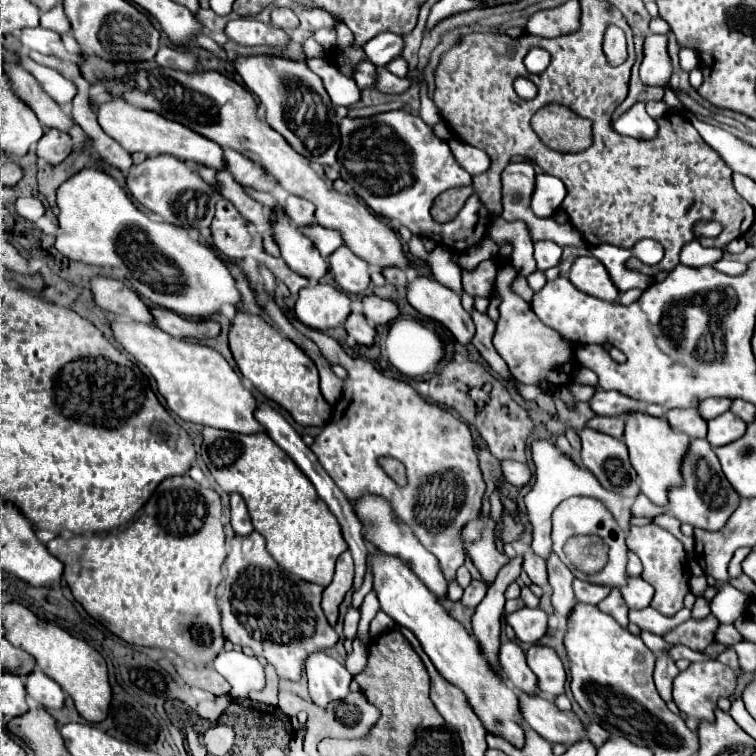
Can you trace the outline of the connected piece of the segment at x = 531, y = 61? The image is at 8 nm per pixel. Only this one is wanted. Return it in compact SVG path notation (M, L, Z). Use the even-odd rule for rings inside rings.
M533 47L524 58L524 64L531 74L543 72L551 61L551 55L545 49Z

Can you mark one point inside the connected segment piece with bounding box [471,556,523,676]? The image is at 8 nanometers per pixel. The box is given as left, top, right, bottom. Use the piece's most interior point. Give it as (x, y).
(486, 622)

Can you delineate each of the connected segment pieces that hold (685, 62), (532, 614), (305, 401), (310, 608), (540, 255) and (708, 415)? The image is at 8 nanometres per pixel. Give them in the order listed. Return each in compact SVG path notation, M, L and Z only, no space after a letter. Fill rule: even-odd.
M683 48L683 50L679 52L679 64L681 64L681 68L683 68L685 72L691 72L691 70L695 70L695 68L699 66L697 54L695 54L693 50L689 50L689 48Z
M521 608L513 614L507 614L507 624L515 630L517 640L535 644L547 632L547 614L541 608Z
M237 312L229 332L229 346L237 368L267 400L285 408L301 426L325 426L331 416L331 404L319 390L319 374L307 354L291 340L281 336L263 316Z
M257 532L235 536L227 556L227 578L221 596L223 636L235 646L249 646L275 666L279 678L299 680L303 662L309 654L331 648L339 636L321 610L323 586L305 582L277 568L265 550L265 538Z
M535 242L535 260L537 260L537 270L547 270L559 264L563 254L563 248L553 244L553 242Z
M705 398L699 404L699 414L701 414L703 420L711 420L711 418L727 412L729 404L731 404L729 398Z

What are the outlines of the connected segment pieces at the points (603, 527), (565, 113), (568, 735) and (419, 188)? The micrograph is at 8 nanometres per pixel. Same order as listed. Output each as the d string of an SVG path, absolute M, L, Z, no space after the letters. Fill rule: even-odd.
M573 496L569 500L563 500L557 508L557 512L553 512L553 552L563 560L563 564L567 565L577 578L587 580L591 584L605 584L611 588L621 588L627 580L627 572L625 572L625 564L627 564L627 546L625 546L625 532L619 528L617 520L613 518L613 514L607 512L605 504L601 504L601 500L591 498L591 496ZM579 534L595 534L599 538L603 538L603 542L609 546L609 562L607 566L597 572L597 574L583 574L579 570L573 568L571 560L567 558L567 554L563 552L563 546L569 538L579 536Z
M561 104L543 106L531 120L533 130L557 152L581 152L591 146L591 122Z
M521 694L519 712L523 720L549 742L573 744L579 740L579 732L585 730L573 712L561 712L541 694Z
M391 110L375 114L371 118L341 118L339 120L341 150L339 166L341 178L351 184L353 192L365 200L365 204L383 218L395 218L407 226L415 236L431 238L441 246L461 252L471 244L477 244L487 234L491 218L477 196L471 196L457 218L449 222L435 222L429 214L433 200L455 186L471 184L471 176L463 170L451 154L445 140L435 136L421 116L413 116L405 110Z

